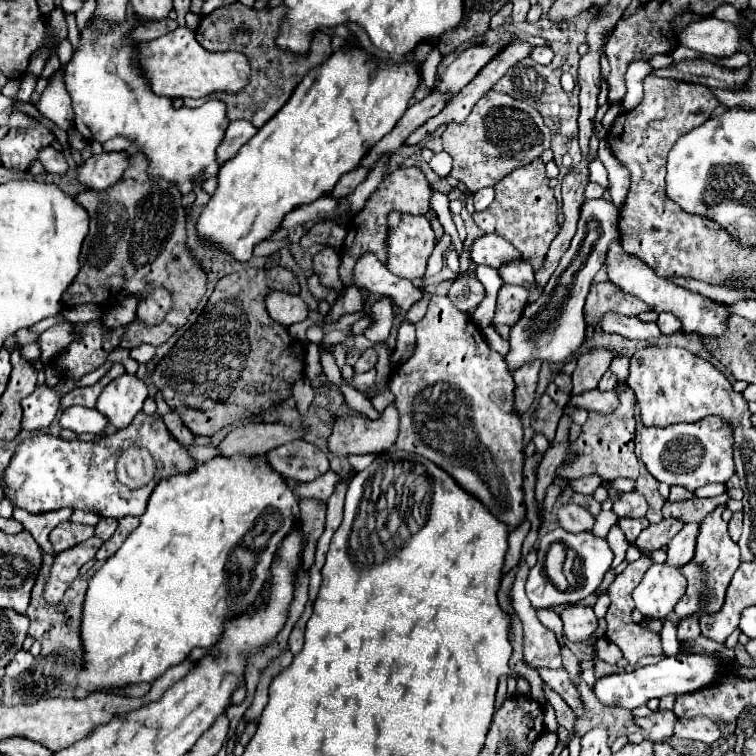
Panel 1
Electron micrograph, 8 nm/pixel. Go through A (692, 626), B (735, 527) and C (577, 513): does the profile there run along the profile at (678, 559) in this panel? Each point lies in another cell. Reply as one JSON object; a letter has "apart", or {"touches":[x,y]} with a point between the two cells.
{"A":"apart","B":"apart","C":"apart"}

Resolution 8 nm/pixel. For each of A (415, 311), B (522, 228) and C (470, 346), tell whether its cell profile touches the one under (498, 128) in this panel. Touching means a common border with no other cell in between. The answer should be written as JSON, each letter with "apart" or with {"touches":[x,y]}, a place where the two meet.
{"A":"apart","B":{"touches":[514,170]},"C":"apart"}

